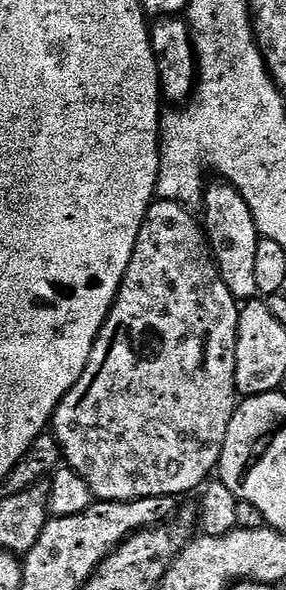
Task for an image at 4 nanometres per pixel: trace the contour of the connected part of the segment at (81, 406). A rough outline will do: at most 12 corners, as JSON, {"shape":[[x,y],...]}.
{"shape":[[152,202],[55,409],[99,500],[212,477],[241,306]]}

